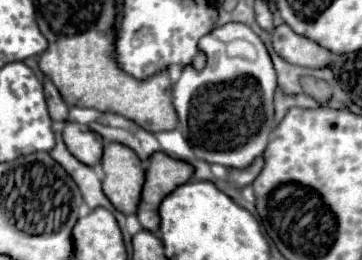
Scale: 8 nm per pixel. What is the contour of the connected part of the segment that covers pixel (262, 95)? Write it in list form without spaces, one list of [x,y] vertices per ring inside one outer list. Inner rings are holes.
[[[228,22],[216,26],[212,32],[204,34],[198,42],[198,50],[206,54],[206,66],[202,70],[192,64],[184,66],[182,76],[174,84],[174,108],[180,120],[180,132],[190,142],[194,154],[200,160],[222,164],[226,168],[246,168],[256,156],[260,156],[270,140],[274,128],[274,90],[276,72],[264,42],[240,22]]]

